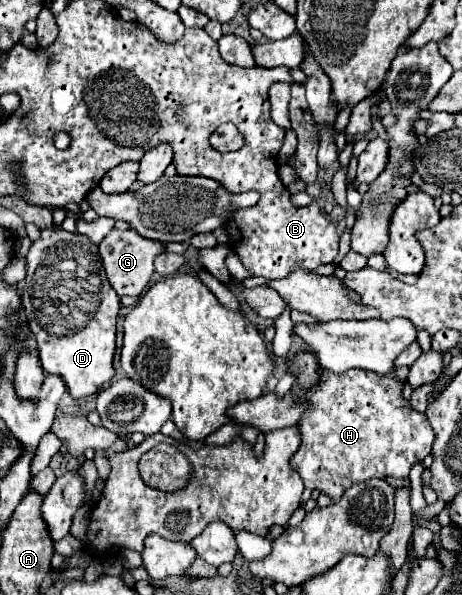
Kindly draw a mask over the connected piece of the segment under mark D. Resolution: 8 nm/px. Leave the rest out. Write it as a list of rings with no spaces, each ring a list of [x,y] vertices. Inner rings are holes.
[[[42,228],[38,240],[34,240],[26,256],[26,278],[22,290],[22,306],[24,306],[26,322],[38,342],[38,352],[40,352],[40,362],[44,372],[58,374],[74,398],[96,394],[102,388],[102,384],[106,384],[114,376],[112,358],[116,348],[114,338],[116,338],[116,318],[120,310],[120,298],[114,290],[110,290],[96,248],[98,246],[92,244],[86,236],[64,232],[60,228]],[[84,320],[86,326],[72,336],[58,338],[52,334],[52,322],[84,322]]]

